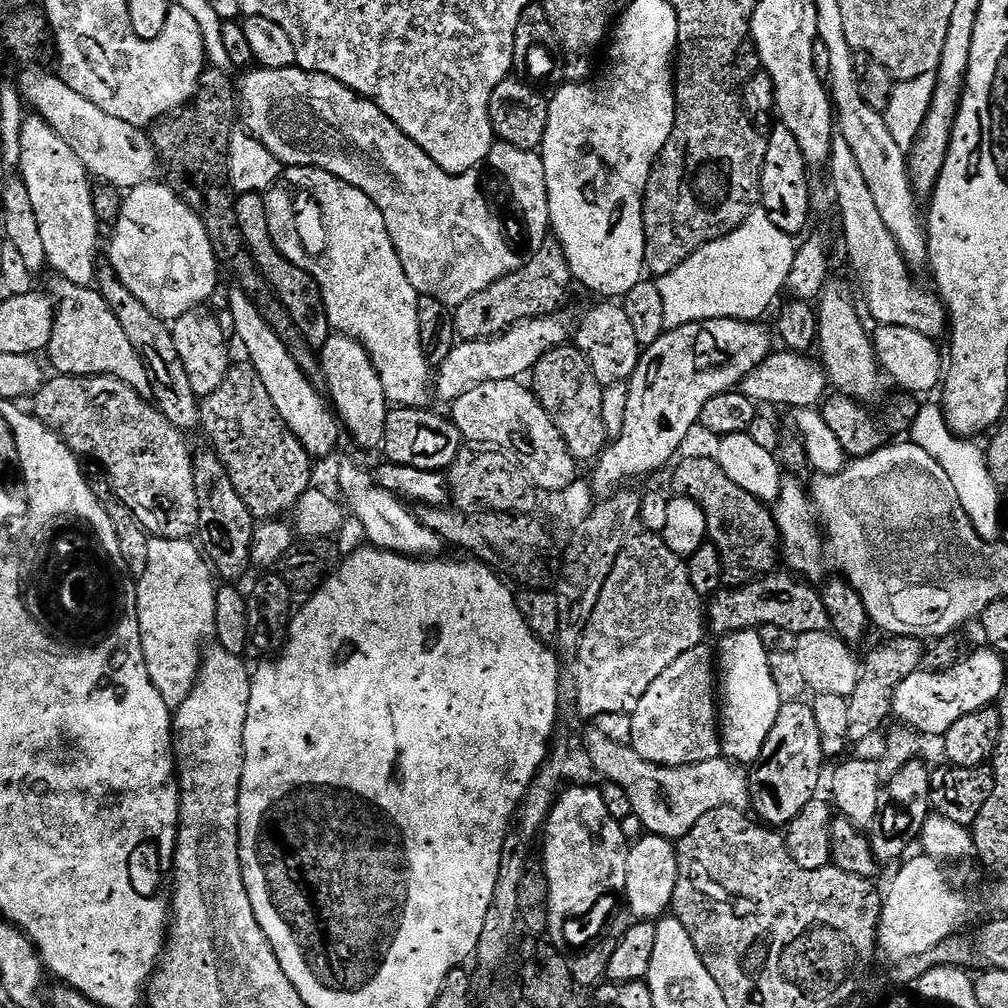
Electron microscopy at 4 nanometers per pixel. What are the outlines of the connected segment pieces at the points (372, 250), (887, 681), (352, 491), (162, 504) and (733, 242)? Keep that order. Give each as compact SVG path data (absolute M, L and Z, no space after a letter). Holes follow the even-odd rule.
M289 167L282 179L267 193L266 218L270 218L270 238L287 260L306 270L322 290L328 321L333 333L358 340L368 351L374 370L381 378L389 405L426 408L433 403L430 365L422 350L418 330L418 302L421 295L406 278L394 242L386 230L382 210L362 190L336 179L320 168ZM328 224L336 224L336 244L328 244Z
M898 636L888 643L892 644L880 644L868 657L863 657L858 686L854 686L854 694L848 697L851 743L881 731L889 723L887 720L892 716L894 690L898 690L898 686L902 686L910 674L921 671L926 648L920 645L923 643L919 639Z
M344 464L337 470L336 476L340 479L339 495L350 509L351 515L352 512L356 515L356 520L368 539L365 541L371 547L382 548L385 552L397 552L399 556L409 558L436 558L443 553L440 551L445 551L444 540L438 538L434 530L426 530L426 526L422 526L415 511L405 501L376 483L371 471L367 472L356 464Z
M59 374L45 379L44 385L36 391L34 403L36 403L35 411L38 413L38 419L50 429L52 432L57 432L63 440L64 445L75 452L77 457L85 458L89 456L92 460L97 460L104 467L104 472L108 475L108 480L112 483L115 499L121 500L128 509L136 514L136 520L139 522L149 537L159 538L162 540L186 540L197 535L200 526L200 499L198 498L198 490L194 480L194 470L192 462L194 459L193 453L188 453L188 448L184 445L186 440L185 433L179 428L175 428L169 420L166 419L160 409L147 396L140 396L138 390L134 390L126 382L122 382L113 376L61 376Z
M763 206L752 209L752 213L728 236L702 246L682 266L670 270L670 274L659 277L662 303L666 309L666 329L686 326L691 320L730 318L731 320L759 321L760 316L776 300L780 291L785 291L788 276L792 272L797 251L793 237L787 236L766 214Z

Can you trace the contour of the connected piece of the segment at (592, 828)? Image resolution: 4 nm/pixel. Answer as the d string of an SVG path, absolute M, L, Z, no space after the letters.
M565 787L556 799L556 805L548 816L548 823L544 825L542 844L544 840L544 861L542 867L548 879L548 926L556 934L563 933L564 923L572 914L583 912L589 908L592 900L600 892L608 895L619 893L626 886L626 862L630 842L622 830L620 821L610 818L606 805L602 803L599 787L571 788Z

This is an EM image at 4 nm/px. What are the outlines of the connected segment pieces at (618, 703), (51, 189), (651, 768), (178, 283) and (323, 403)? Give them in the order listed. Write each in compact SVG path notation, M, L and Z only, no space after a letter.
M641 531L640 536L636 535L629 535L625 540L624 549L614 562L614 570L610 570L610 578L606 578L606 586L602 586L598 606L594 606L590 622L586 622L574 661L578 690L574 708L589 718L602 714L631 714L642 694L650 690L650 682L654 682L654 678L658 678L658 674L662 674L670 662L682 658L686 650L694 650L694 646L706 640L706 604L698 590L690 586L687 563L674 554L670 546L666 546L663 535L645 531Z
M35 114L25 115L21 126L18 176L24 181L26 190L30 190L30 202L34 205L34 218L38 218L48 268L56 271L61 281L89 287L96 279L96 247L100 244L102 231L92 201L94 184L78 154L74 154L67 142Z
M592 730L584 740L588 760L592 768L607 783L622 786L630 798L632 816L642 822L644 832L678 842L690 830L698 818L719 808L749 807L748 772L727 758L707 760L681 768L663 768L646 762L627 744L610 742L606 734Z
M153 182L150 184L139 184L138 187L131 189L123 197L123 204L121 206L120 217L114 223L112 232L112 245L108 248L107 263L111 268L116 271L118 278L126 286L126 290L130 290L130 294L134 294L134 298L138 298L146 306L146 310L150 310L150 314L154 314L159 320L165 322L174 322L182 314L199 309L212 295L216 292L216 283L219 282L220 276L222 277L221 269L218 267L218 261L214 254L214 246L210 234L206 230L206 226L202 222L202 218L192 207L188 205L185 200L176 191L175 187L169 186L167 183L160 184L161 182Z
M237 288L231 291L228 304L234 330L246 348L247 361L252 368L257 370L266 392L270 394L279 416L284 420L287 431L295 434L302 442L308 456L314 460L328 457L335 450L340 434L342 436L335 413L319 389L309 382L304 371L294 362L286 346L283 346L282 340L278 338L274 330L271 330L270 326L266 325L266 320L262 318L248 295Z

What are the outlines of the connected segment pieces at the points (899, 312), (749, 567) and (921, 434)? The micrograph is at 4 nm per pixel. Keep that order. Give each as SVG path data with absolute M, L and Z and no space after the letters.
M836 134L832 137L832 188L836 191L836 204L840 207L840 224L844 227L844 248L848 251L848 260L864 287L864 296L868 299L868 312L876 319L877 325L906 326L910 330L918 330L918 334L926 334L933 338L947 333L950 328L948 310L943 300L935 291L927 292L916 285L913 269L909 268L904 255L900 253L894 234L886 230L886 222L882 222L882 214L878 214L878 206L870 195L870 186L866 186L866 177L858 167L854 158L854 150L850 150L850 142Z
M715 455L688 456L682 460L671 469L671 495L685 496L702 506L702 514L706 514L708 540L718 546L718 554L722 554L725 585L729 588L741 588L751 580L759 580L761 576L775 573L776 560L778 564L782 549L780 532L776 528L776 520L769 505L754 498L754 494L742 490L738 482L732 481L726 475L726 470L722 470Z
M939 403L924 404L919 414L914 418L910 429L911 443L922 446L942 470L954 482L954 490L958 490L958 498L962 502L962 510L970 518L974 530L982 539L989 542L1000 540L1000 496L1002 490L994 482L990 474L988 458L983 447L976 445L977 441L972 438L961 438L950 430L948 419L944 417L944 409Z

